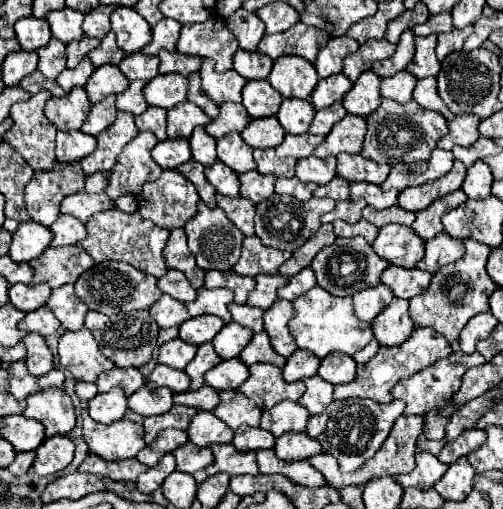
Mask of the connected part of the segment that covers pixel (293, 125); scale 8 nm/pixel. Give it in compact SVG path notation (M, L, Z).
M283 100L277 112L277 120L287 134L305 134L313 118L315 108L307 100Z

